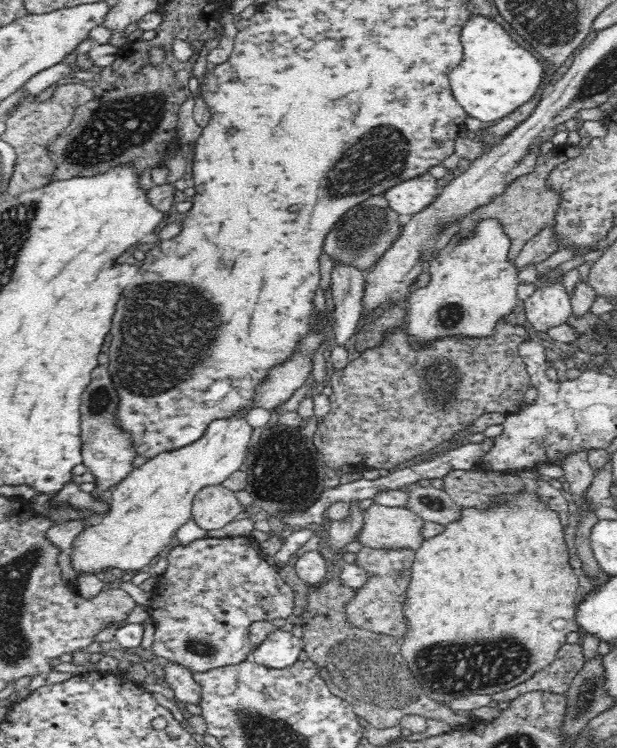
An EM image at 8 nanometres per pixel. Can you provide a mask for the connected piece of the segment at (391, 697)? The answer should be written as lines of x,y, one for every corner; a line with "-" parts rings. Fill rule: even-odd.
340,578
326,581
317,591
309,590
308,594
308,606
303,615
302,645
332,694
348,701
356,715
364,718
369,727
377,729
399,724
405,714
444,721
453,728
470,724
469,717
464,713
432,700
417,687
411,670
402,666
400,638
355,628
347,620
344,607
356,594
352,588
343,586

